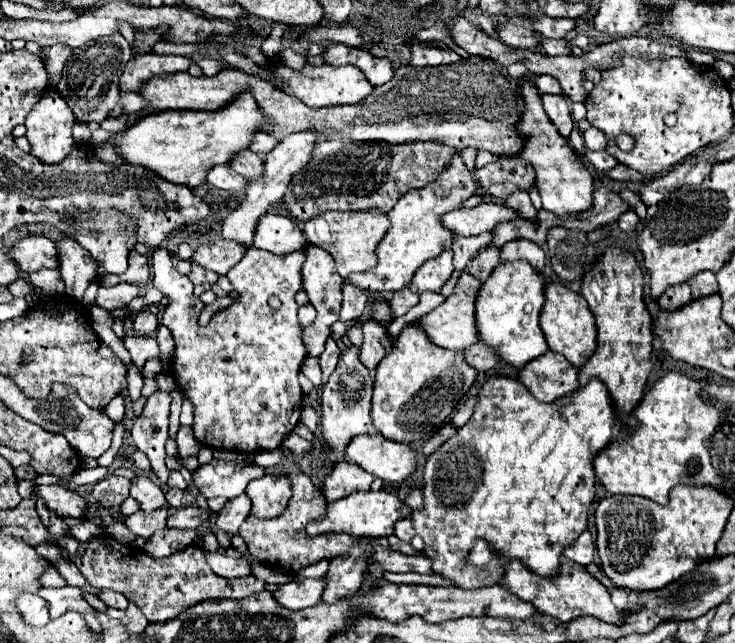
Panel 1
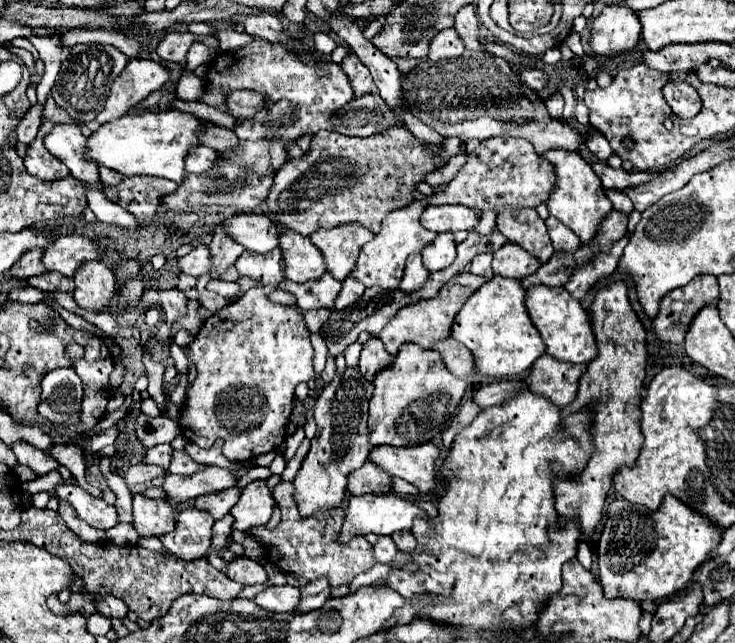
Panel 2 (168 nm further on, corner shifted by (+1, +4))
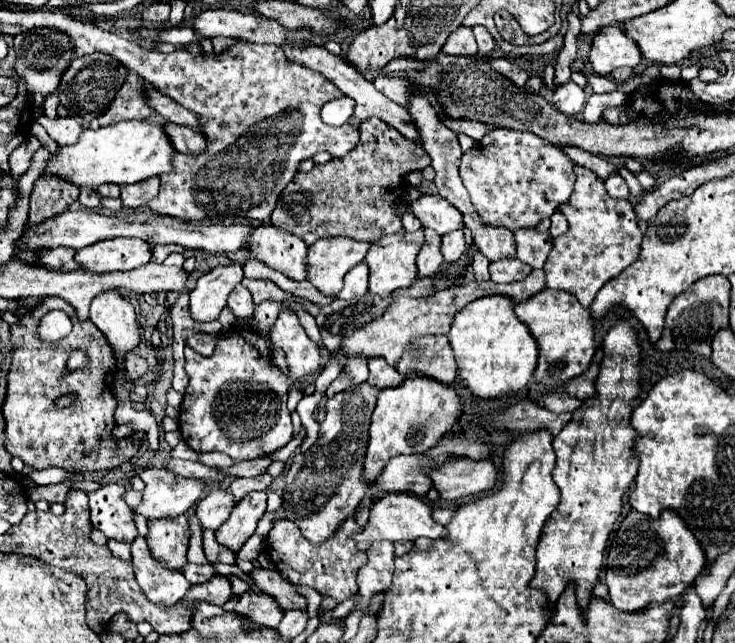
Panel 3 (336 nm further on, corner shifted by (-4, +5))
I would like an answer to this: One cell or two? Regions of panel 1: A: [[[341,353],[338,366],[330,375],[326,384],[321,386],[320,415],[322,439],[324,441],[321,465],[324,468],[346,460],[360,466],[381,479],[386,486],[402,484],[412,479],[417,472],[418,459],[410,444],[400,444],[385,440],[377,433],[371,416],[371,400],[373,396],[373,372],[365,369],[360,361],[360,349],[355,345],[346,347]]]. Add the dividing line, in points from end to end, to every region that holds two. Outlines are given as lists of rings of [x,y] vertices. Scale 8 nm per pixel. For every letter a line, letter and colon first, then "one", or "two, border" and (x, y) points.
A: two, border (376, 432), (355, 436), (344, 449), (344, 459)

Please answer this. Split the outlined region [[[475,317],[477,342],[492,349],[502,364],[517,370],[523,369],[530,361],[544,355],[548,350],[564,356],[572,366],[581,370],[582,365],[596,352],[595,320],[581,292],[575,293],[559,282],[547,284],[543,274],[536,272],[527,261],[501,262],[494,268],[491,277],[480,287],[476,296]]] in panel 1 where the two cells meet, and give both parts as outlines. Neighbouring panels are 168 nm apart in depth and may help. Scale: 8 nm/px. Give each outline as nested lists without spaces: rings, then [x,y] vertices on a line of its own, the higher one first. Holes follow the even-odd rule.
[[[516,260],[499,263],[480,287],[475,301],[477,342],[492,349],[502,364],[521,370],[549,350],[539,325],[546,284],[541,272]]]
[[[548,283],[545,286],[545,300],[540,310],[540,329],[546,338],[549,351],[564,356],[572,366],[581,370],[582,365],[592,357],[597,348],[597,329],[588,302],[581,292],[575,293],[562,283]]]

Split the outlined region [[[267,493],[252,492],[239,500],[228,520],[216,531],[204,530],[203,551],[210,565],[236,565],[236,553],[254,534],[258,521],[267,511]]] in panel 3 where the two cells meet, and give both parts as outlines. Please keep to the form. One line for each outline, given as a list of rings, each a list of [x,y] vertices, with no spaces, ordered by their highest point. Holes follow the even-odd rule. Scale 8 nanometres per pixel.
[[[252,492],[239,500],[228,520],[215,531],[215,537],[221,546],[232,553],[241,550],[242,545],[254,534],[258,521],[267,511],[267,493]]]
[[[204,530],[203,533],[203,551],[210,565],[226,563],[236,565],[236,553],[232,553],[232,551],[228,550],[225,546],[218,544],[215,531]]]

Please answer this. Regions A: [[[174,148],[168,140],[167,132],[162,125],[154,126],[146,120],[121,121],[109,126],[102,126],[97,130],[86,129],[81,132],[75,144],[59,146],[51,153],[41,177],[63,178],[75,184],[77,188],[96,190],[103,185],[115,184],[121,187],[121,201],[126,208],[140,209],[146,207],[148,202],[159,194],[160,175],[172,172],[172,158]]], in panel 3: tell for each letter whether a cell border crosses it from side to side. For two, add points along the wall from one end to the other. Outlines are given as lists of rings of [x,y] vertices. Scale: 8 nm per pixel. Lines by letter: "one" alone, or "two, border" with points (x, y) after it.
A: two, border (158, 176), (153, 175), (136, 183), (127, 183), (121, 187)

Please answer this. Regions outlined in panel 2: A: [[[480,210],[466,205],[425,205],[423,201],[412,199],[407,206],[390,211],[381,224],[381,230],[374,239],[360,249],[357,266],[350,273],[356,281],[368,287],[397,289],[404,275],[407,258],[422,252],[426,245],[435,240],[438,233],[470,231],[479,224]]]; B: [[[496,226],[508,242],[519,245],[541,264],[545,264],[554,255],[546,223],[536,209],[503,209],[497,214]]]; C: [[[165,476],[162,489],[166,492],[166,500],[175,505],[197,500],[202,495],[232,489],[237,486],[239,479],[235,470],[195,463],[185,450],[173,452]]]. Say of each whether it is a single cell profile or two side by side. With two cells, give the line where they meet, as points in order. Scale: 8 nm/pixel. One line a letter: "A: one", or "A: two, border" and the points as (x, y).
A: two, border (427, 206), (420, 214), (419, 219), (423, 225), (436, 234)
B: one
C: two, border (204, 466), (191, 474), (168, 473)

